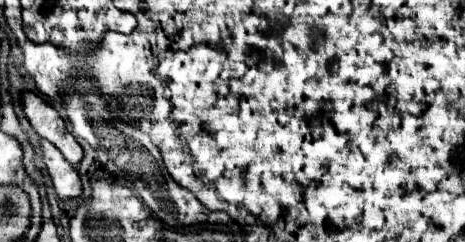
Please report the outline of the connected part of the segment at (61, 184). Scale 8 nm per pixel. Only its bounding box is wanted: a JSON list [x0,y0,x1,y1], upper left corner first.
[40,140,82,198]

